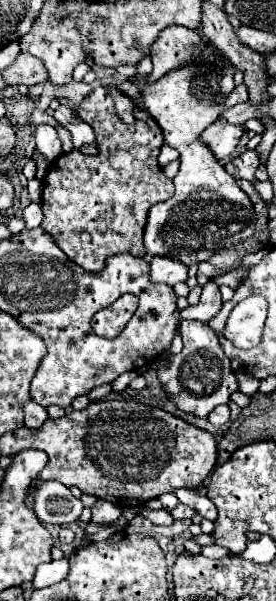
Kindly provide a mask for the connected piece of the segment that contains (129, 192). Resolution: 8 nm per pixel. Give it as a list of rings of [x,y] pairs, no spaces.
[[[99,86],[77,108],[97,136],[99,154],[87,156],[79,150],[61,154],[43,180],[43,224],[57,246],[85,272],[99,272],[111,254],[129,252],[145,256],[143,224],[153,204],[173,196],[173,182],[157,164],[163,146],[163,132],[155,118],[135,106],[119,88]]]

